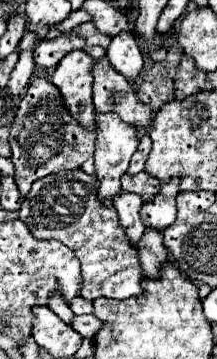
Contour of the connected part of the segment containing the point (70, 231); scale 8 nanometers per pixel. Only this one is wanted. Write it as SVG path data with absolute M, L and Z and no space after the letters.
M81 169L61 171L49 177L41 177L33 183L31 191L23 199L19 209L21 221L29 227L37 239L59 239L65 243L81 261L83 287L81 297L97 299L127 299L143 295L143 269L139 263L137 249L129 245L117 211L111 203L101 203L97 199L97 179Z

